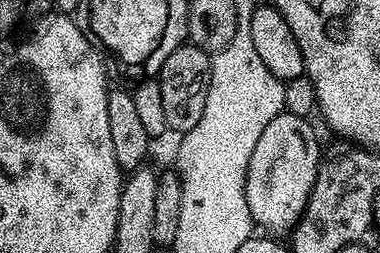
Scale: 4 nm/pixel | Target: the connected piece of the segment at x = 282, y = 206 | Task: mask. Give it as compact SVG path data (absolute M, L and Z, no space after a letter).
M285 111L278 114L264 127L264 132L261 133L260 138L256 141L256 146L252 151L252 156L249 157L248 169L246 170L245 177L245 200L248 202L248 209L251 217L253 217L255 224L260 227L264 227L270 231L270 233L278 233L274 231L283 231L283 233L289 232L295 223L297 223L299 217L302 215L303 209L305 209L308 201L308 197L311 195L312 185L315 184L316 173L318 172L318 162L321 159L322 147L318 145L318 137L309 124L310 121L303 115L288 114Z

